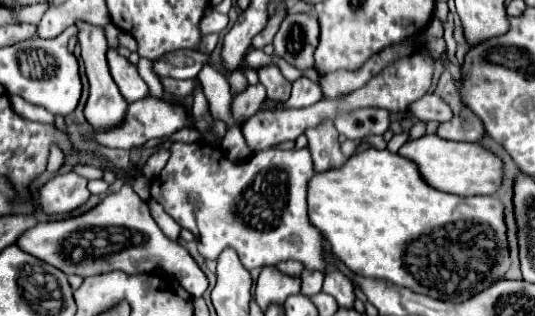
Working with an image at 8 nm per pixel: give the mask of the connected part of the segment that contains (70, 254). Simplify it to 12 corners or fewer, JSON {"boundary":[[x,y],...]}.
{"boundary":[[128,185],[16,245],[66,275],[208,279]]}

